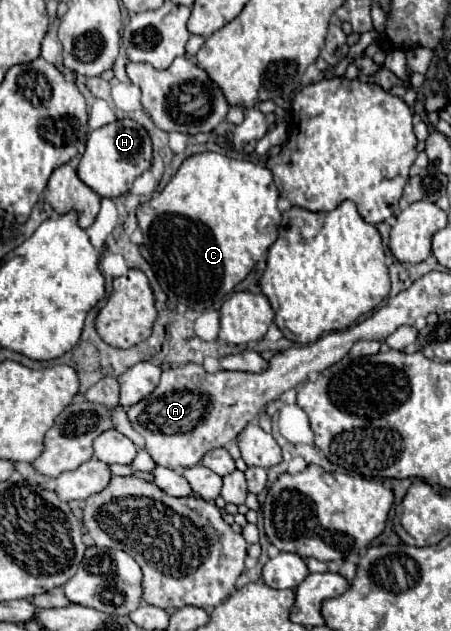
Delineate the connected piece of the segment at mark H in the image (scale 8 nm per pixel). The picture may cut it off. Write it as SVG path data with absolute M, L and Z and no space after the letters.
M119 119L95 129L87 139L87 149L79 159L77 175L99 197L123 197L131 191L135 179L153 163L153 147L149 133L133 119Z

